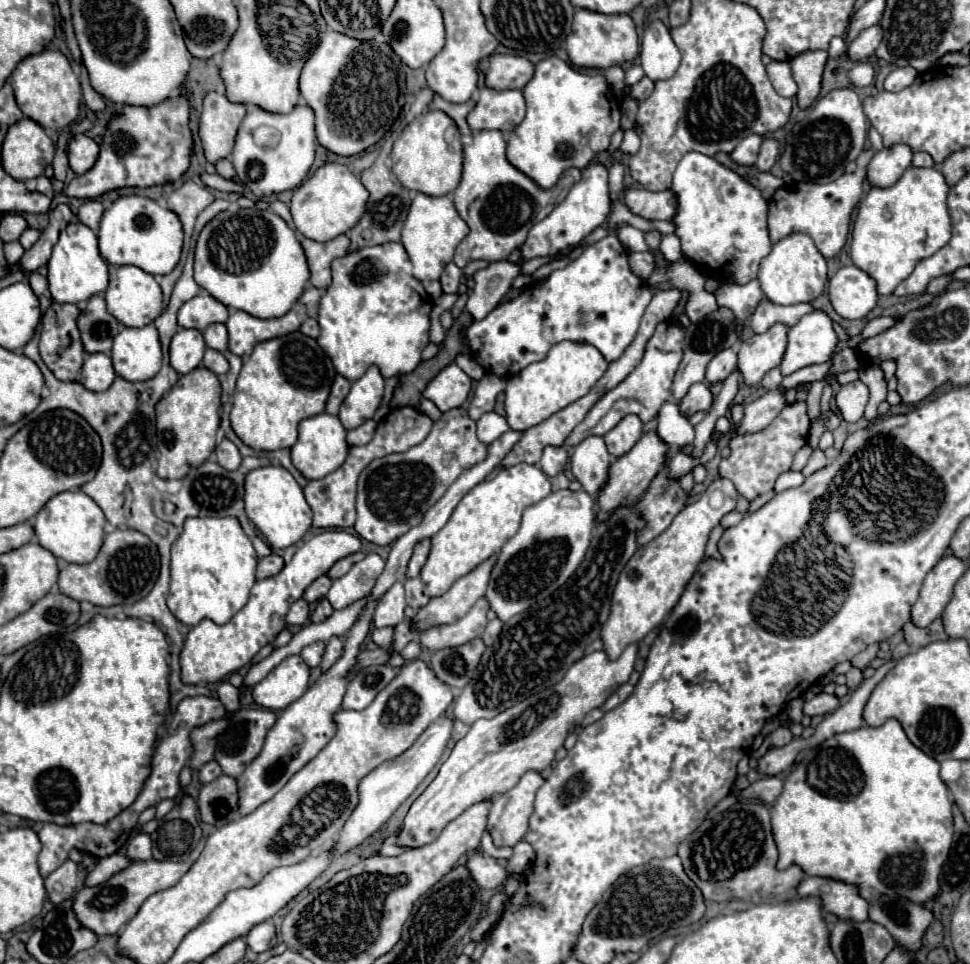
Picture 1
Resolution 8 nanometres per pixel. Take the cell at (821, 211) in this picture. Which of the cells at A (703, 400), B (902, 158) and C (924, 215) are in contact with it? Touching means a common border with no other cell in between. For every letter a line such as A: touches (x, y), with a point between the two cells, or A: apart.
A: apart
B: touches (867, 164)
C: touches (858, 202)

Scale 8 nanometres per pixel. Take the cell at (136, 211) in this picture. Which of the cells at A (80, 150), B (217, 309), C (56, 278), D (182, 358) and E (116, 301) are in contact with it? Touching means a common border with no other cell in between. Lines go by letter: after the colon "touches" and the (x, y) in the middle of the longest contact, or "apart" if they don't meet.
A: apart
B: apart
C: touches (99, 250)
D: apart
E: touches (133, 265)

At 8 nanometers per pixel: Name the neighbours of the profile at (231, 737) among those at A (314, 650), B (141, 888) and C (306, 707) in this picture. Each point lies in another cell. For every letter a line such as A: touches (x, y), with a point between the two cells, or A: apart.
A: apart
B: apart
C: touches (261, 748)

